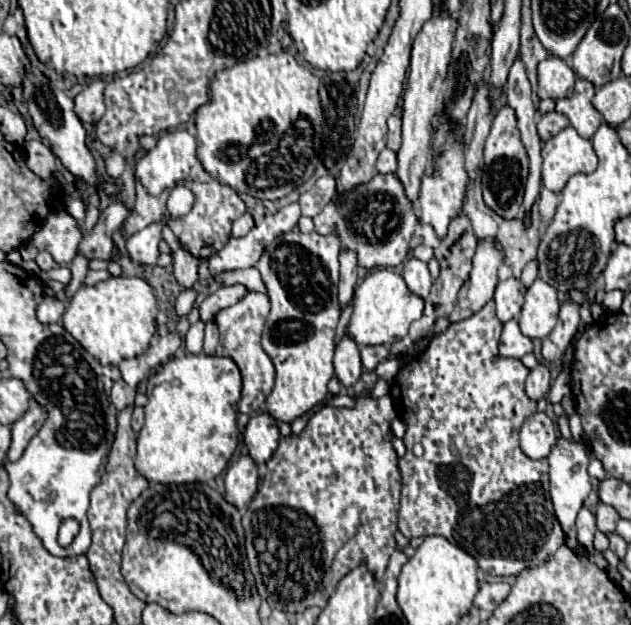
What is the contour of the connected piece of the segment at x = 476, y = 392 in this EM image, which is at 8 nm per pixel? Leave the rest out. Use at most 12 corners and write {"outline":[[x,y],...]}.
{"outline":[[494,301],[390,385],[398,529],[494,577],[564,545]]}

